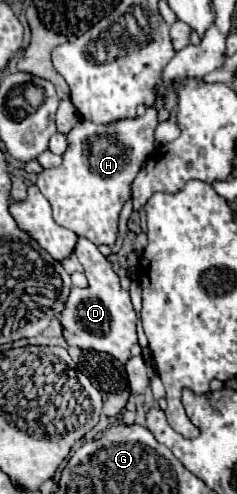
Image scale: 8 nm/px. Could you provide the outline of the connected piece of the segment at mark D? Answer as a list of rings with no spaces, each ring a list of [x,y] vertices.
[[[84,236],[78,238],[74,254],[84,266],[84,274],[88,278],[88,288],[72,288],[66,300],[66,306],[60,314],[62,338],[68,346],[78,346],[84,350],[106,352],[120,362],[130,358],[130,348],[136,344],[136,312],[130,304],[128,292],[120,286],[116,272],[112,270],[106,256],[100,254],[98,246]]]

